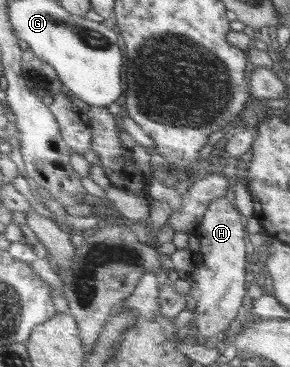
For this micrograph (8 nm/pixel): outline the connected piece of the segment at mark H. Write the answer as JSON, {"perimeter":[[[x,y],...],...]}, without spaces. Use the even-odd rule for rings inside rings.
{"perimeter":[[[225,197],[212,199],[207,210],[203,213],[195,235],[200,241],[200,251],[193,254],[194,270],[188,279],[194,277],[196,284],[191,287],[190,308],[196,315],[196,325],[199,329],[200,337],[215,336],[217,333],[223,332],[236,319],[238,311],[244,296],[247,293],[245,283],[246,277],[246,243],[244,242],[245,219],[240,212]]]}

